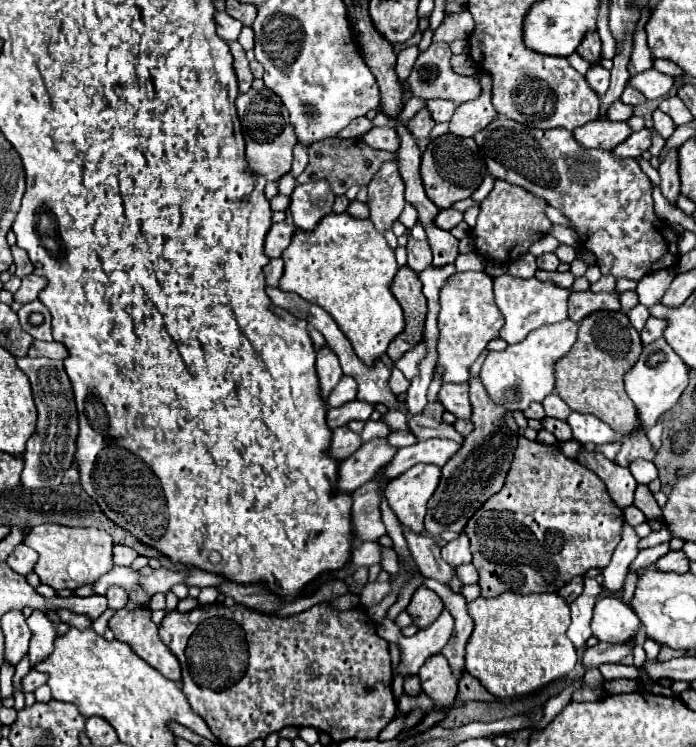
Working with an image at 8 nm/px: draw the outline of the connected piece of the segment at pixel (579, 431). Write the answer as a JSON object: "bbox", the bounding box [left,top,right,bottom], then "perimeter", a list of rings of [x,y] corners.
{"bbox":[566,412,632,446],"perimeter":[[[572,412],[566,420],[572,428],[572,434],[574,438],[580,442],[580,444],[596,444],[596,446],[602,446],[602,444],[608,444],[608,442],[622,442],[624,438],[632,436],[632,434],[620,434],[612,428],[608,428],[608,424],[604,424],[602,420],[598,420],[596,416],[592,414],[578,414],[578,412]]]}

